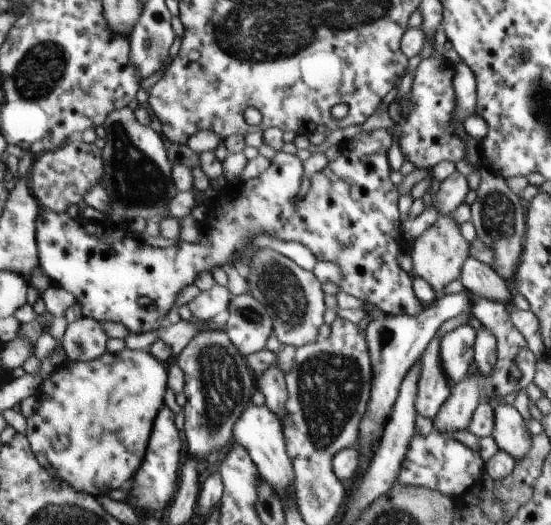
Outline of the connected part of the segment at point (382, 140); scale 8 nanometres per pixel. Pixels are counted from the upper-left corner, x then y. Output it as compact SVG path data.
M383 128L370 133L362 131L349 142L341 142L340 155L329 161L325 170L312 174L310 189L302 199L296 199L300 171L297 156L282 150L277 151L272 163L261 174L239 183L240 189L236 195L208 205L199 242L179 240L166 248L152 247L140 239L126 236L125 227L109 220L91 221L84 216L71 219L66 213L41 209L37 223L39 270L48 276L51 284L70 292L76 298L76 302L81 305L83 317L94 318L100 323L121 323L131 333L143 334L161 326L161 320L176 303L177 295L186 286L193 285L198 274L211 273L215 267L226 270L227 267L234 267L236 262L251 265L255 252L251 246L251 238L269 235L280 241L301 243L312 251L318 261L338 264L342 272L341 290L360 298L364 303L378 306L386 315L419 314L433 302L424 303L415 296L412 277L397 261L397 255L407 244L402 234L402 221L397 207L399 186L389 179L392 170L387 161L387 152L391 146L393 139Z

